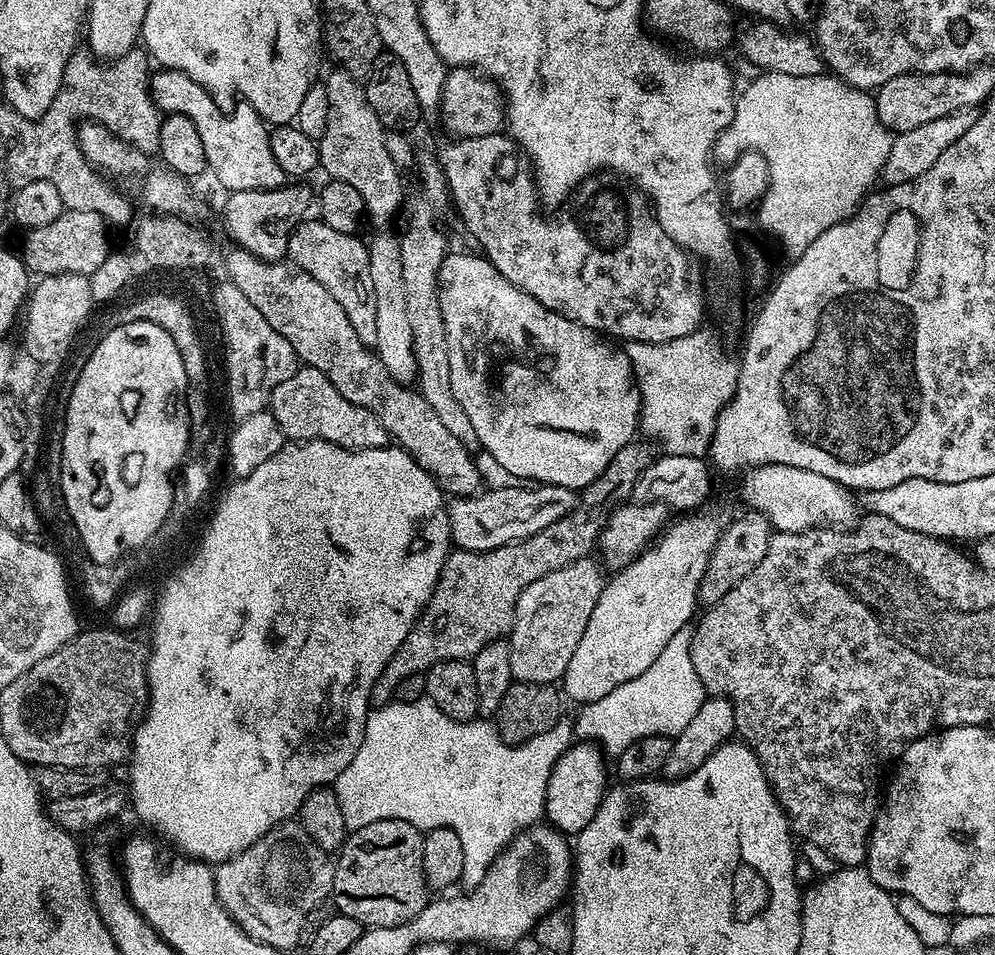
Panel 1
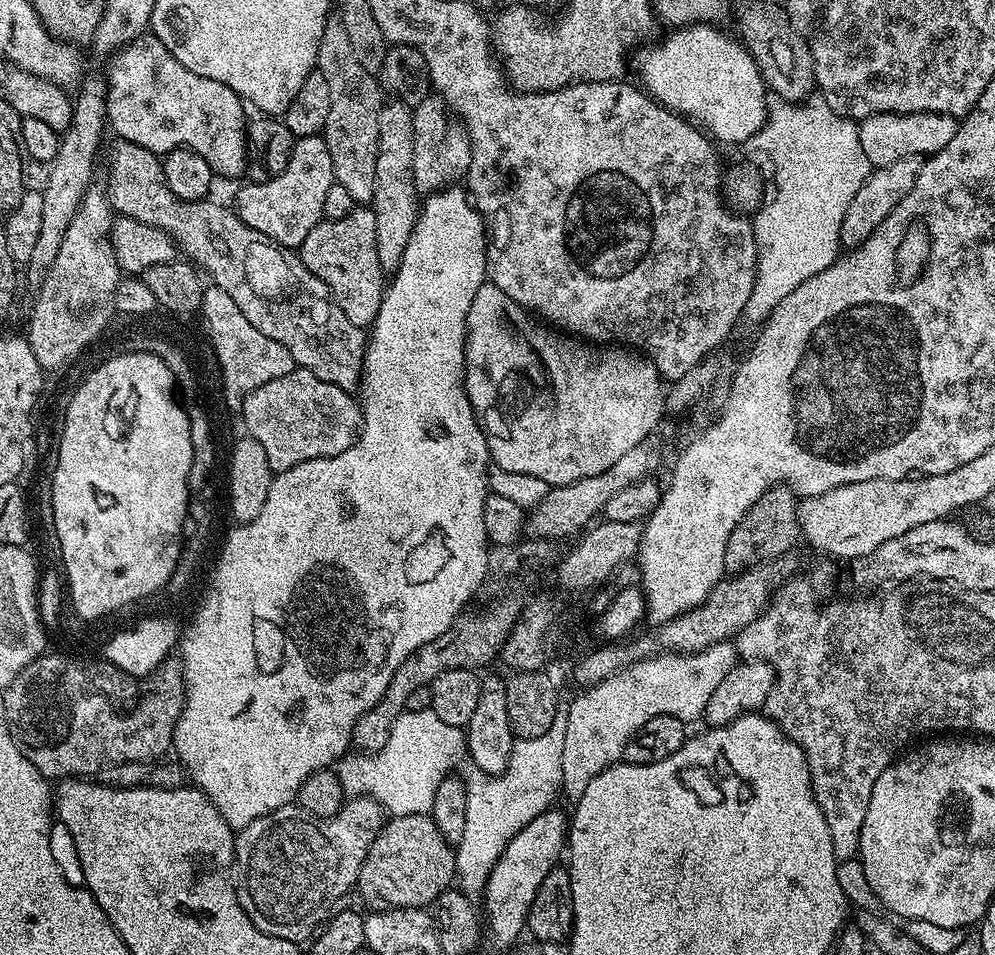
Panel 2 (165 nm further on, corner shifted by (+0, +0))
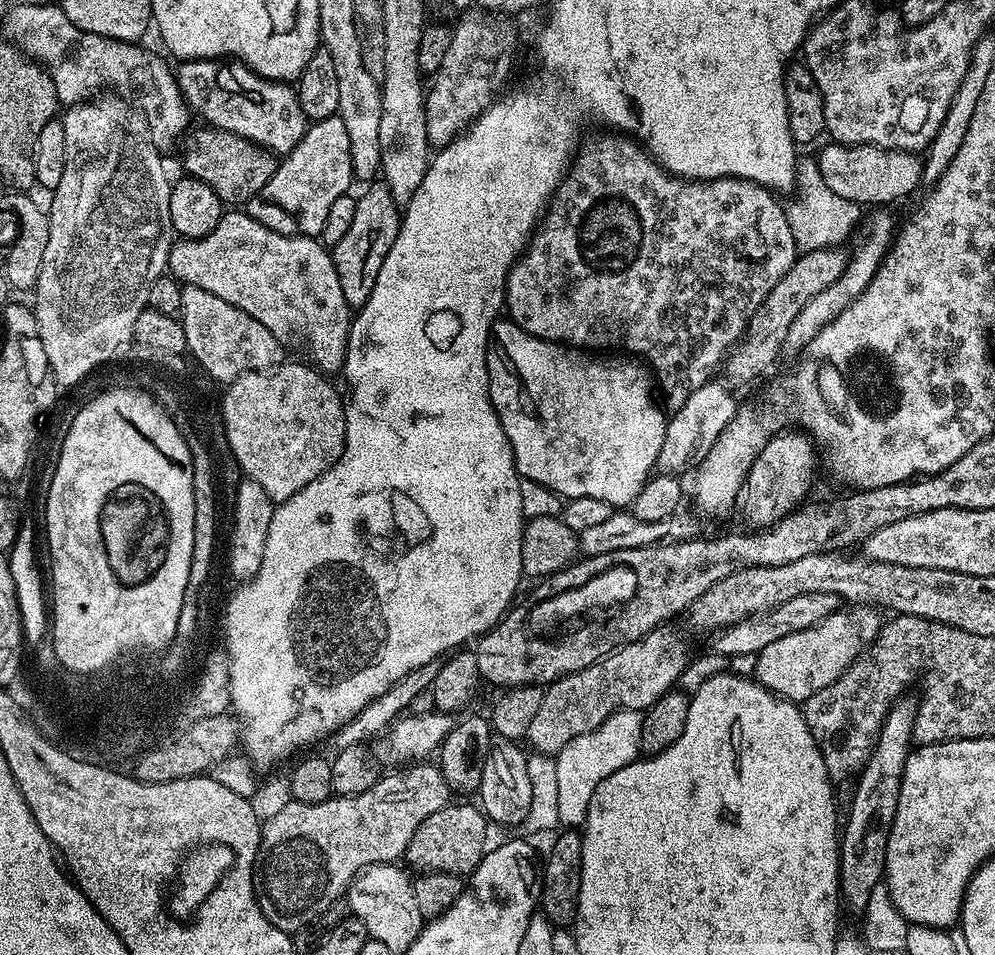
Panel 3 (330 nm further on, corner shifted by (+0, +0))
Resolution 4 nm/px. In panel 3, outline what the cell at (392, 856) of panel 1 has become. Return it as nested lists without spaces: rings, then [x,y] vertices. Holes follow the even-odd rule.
[[[449,802],[442,810],[430,814],[430,818],[418,826],[414,838],[410,838],[406,860],[420,872],[471,874],[489,847],[488,828],[490,829],[488,817],[475,803],[472,804]]]

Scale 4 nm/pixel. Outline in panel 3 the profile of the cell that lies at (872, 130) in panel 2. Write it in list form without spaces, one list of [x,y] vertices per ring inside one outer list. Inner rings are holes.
[[[828,142],[821,150],[818,163],[826,186],[830,186],[834,194],[861,206],[888,206],[891,200],[910,195],[916,187],[921,187],[924,168],[923,159],[914,152],[894,152],[873,144],[835,142]]]

